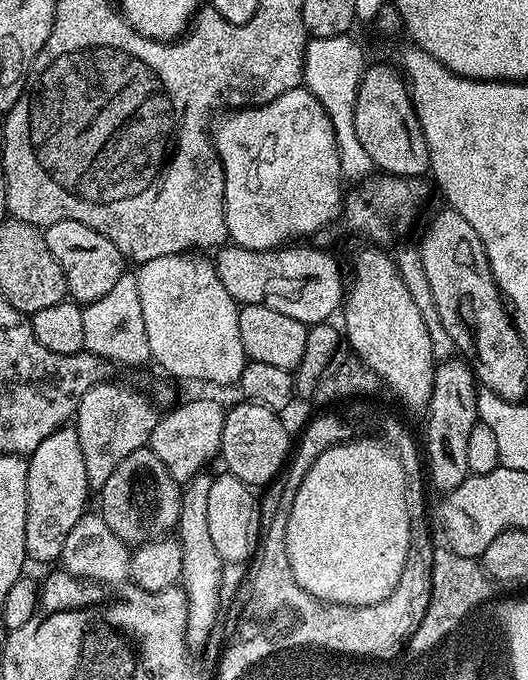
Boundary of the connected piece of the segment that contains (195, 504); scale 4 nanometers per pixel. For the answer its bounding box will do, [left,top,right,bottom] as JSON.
[174,470,222,645]

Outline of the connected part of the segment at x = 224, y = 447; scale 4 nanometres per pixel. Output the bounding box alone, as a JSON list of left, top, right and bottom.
[219,403,290,486]

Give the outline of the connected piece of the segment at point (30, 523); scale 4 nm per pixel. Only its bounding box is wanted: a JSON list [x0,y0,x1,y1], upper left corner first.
[26,426,90,564]

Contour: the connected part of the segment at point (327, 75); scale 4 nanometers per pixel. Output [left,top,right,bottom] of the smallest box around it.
[303,34,374,182]

